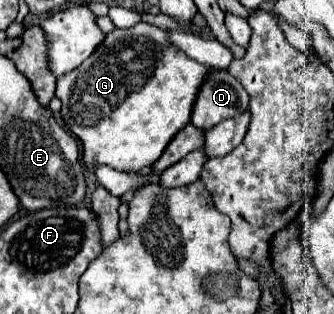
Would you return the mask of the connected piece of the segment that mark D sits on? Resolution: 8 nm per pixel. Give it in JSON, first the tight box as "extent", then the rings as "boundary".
{"extent":[191,70,249,130],"boundary":[[[227,70],[213,72],[199,90],[191,124],[209,130],[227,118],[235,118],[249,108],[247,90]]]}

